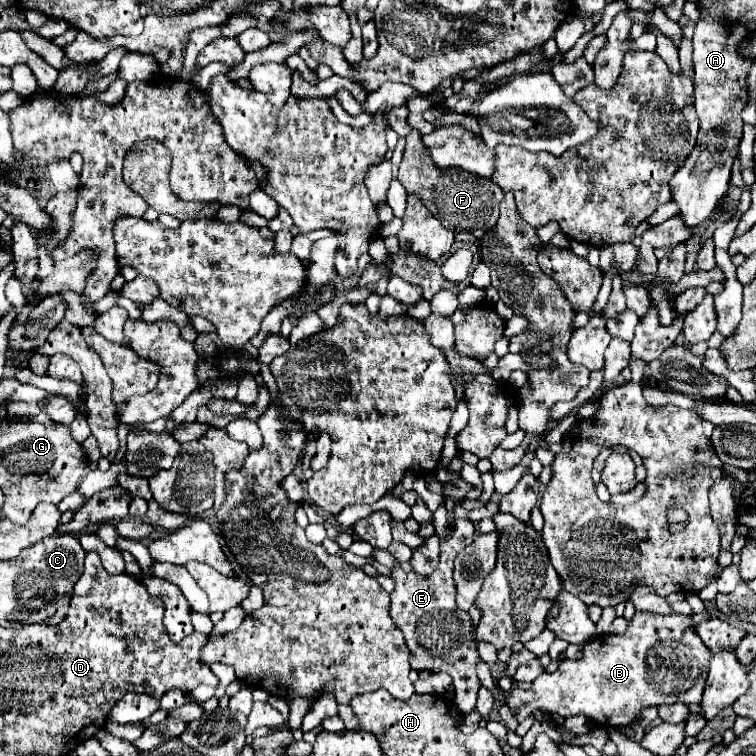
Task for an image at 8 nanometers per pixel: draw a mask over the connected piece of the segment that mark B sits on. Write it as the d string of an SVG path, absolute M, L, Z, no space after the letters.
M636 611L624 635L596 635L590 643L584 645L582 653L584 655L578 661L564 659L558 665L556 673L542 673L532 681L532 687L528 691L518 687L512 689L508 707L512 709L518 723L524 721L532 711L540 709L546 713L556 713L560 717L586 715L602 727L626 727L640 717L642 709L652 705L672 705L676 701L686 705L700 703L708 661L712 657L710 649L694 633L694 623L688 615L650 615L642 611Z

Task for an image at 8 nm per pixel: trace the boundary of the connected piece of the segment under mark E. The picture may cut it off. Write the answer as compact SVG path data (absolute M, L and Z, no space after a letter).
M440 505L434 511L434 521L432 521L436 535L440 537L440 563L436 571L432 575L418 575L414 571L406 573L400 565L392 569L396 587L390 593L392 599L390 615L404 633L406 645L410 649L410 665L418 671L426 669L432 673L438 671L448 673L456 687L456 699L454 699L456 707L458 711L462 711L462 715L466 715L474 709L478 699L478 689L482 685L476 675L480 653L478 653L478 641L474 635L472 617L468 615L468 611L458 611L452 571L458 551L474 541L474 525L470 519L462 519L462 517L454 517L450 525L446 515L448 515L446 505Z

